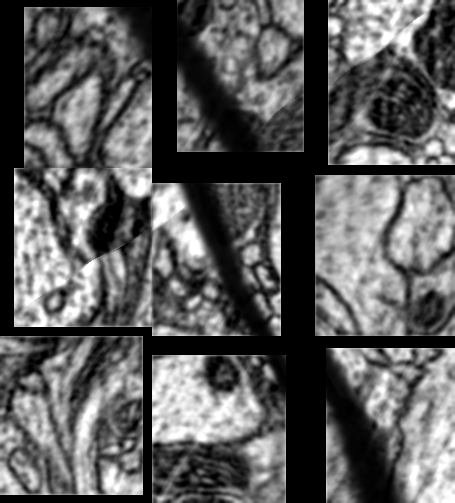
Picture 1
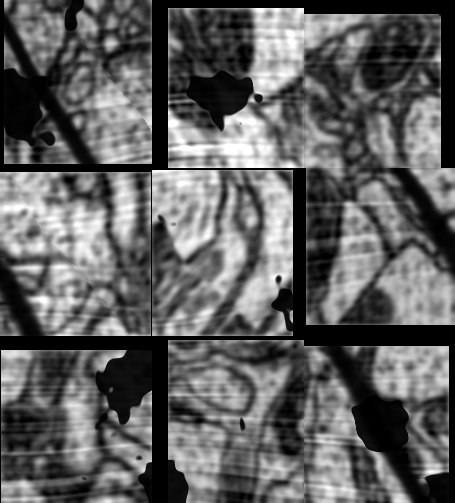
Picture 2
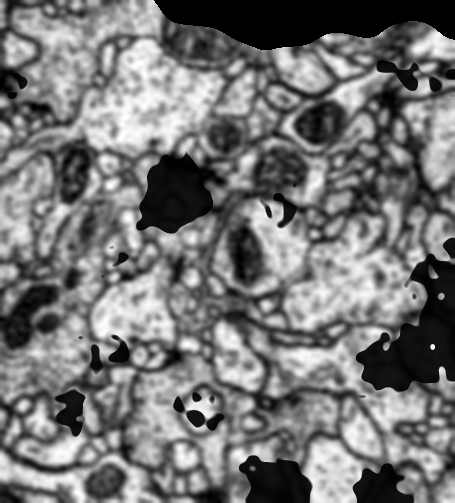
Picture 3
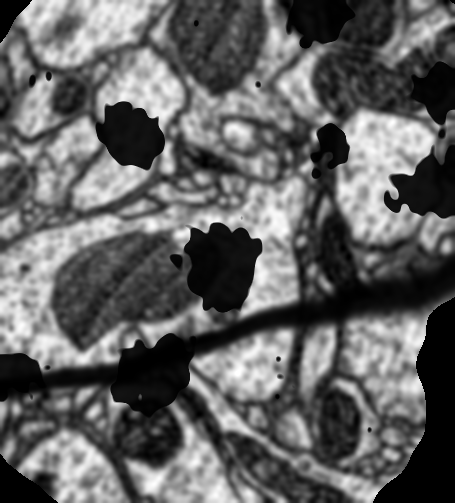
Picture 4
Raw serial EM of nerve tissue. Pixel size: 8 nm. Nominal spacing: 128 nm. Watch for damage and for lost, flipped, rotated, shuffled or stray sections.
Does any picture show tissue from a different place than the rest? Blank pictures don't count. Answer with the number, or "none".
3

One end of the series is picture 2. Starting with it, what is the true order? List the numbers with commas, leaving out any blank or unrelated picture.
2, 4, 1

